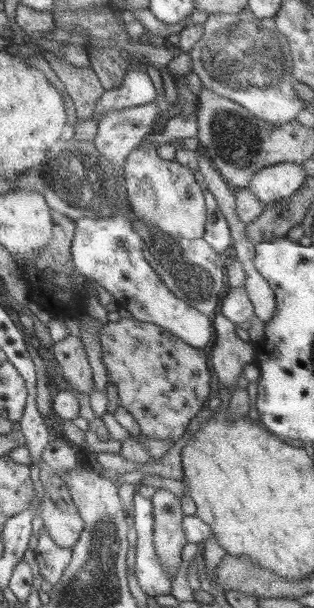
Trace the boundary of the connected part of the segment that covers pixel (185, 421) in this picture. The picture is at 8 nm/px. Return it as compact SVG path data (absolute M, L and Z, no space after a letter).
M135 319L109 322L100 328L99 333L104 353L103 364L109 373L107 378L118 389L119 406L128 410L136 419L142 435L174 444L184 436L190 420L207 406L212 374L206 364L208 358L204 350L188 345L156 324Z

